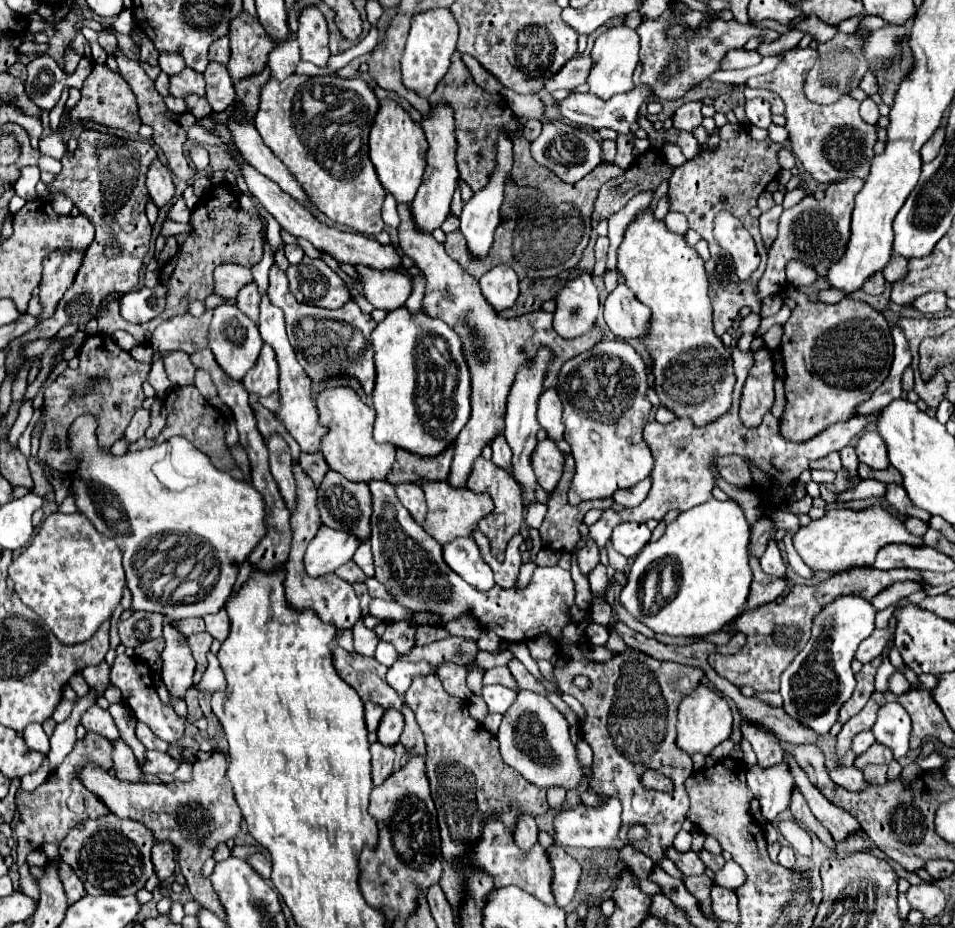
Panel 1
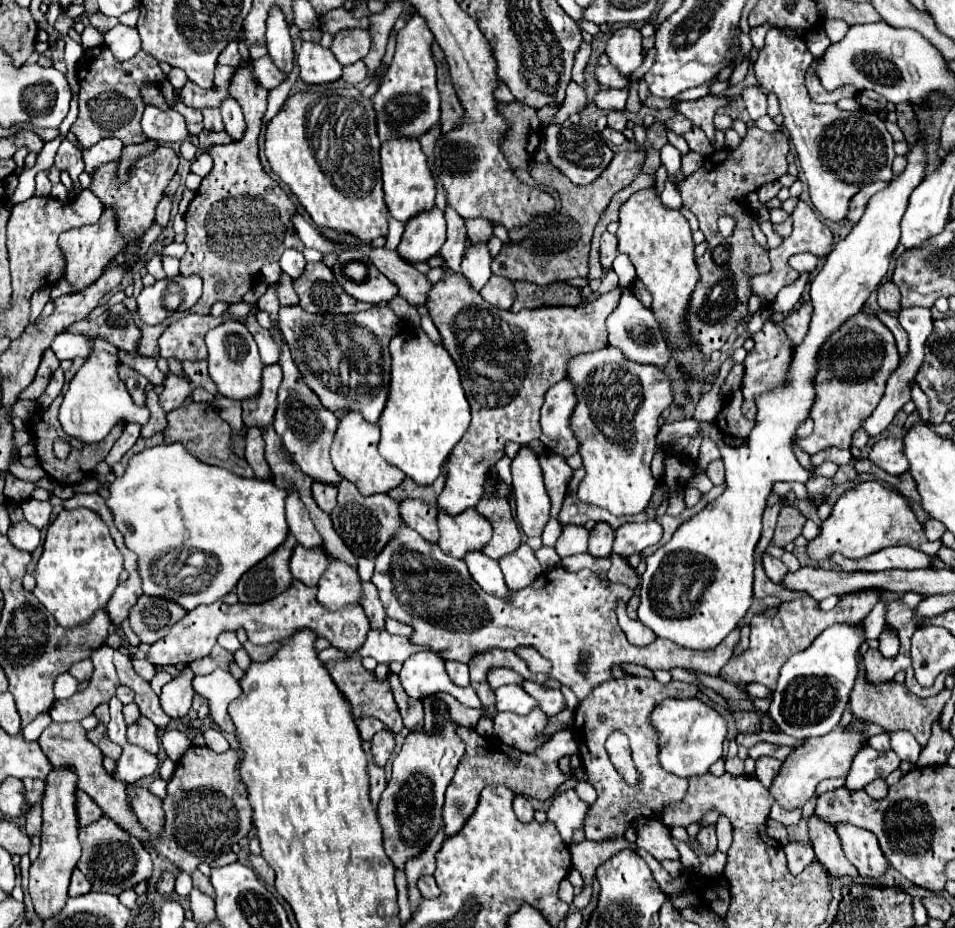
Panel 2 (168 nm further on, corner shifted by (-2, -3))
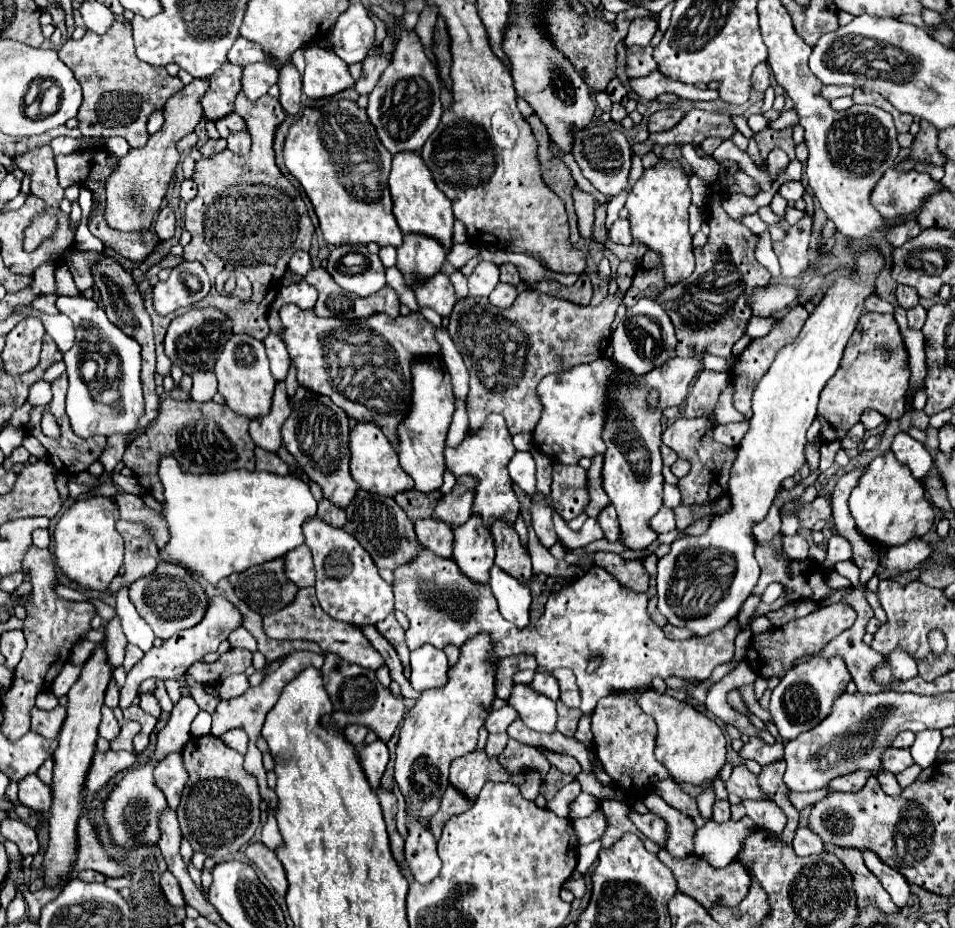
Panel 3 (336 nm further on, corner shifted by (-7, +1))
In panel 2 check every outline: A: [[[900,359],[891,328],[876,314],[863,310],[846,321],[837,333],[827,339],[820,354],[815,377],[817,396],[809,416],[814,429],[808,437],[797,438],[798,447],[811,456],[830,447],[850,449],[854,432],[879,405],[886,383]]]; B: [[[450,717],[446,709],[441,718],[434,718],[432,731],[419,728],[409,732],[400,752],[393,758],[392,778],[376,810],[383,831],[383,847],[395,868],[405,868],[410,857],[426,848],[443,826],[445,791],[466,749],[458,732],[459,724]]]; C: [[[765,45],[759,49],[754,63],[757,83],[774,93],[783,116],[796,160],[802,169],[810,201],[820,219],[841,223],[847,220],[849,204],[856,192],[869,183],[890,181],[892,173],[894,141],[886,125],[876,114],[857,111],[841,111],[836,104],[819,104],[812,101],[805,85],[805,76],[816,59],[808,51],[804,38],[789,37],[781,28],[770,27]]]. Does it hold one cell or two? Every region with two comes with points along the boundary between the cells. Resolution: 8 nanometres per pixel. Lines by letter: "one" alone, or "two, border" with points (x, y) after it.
A: one
B: one
C: one

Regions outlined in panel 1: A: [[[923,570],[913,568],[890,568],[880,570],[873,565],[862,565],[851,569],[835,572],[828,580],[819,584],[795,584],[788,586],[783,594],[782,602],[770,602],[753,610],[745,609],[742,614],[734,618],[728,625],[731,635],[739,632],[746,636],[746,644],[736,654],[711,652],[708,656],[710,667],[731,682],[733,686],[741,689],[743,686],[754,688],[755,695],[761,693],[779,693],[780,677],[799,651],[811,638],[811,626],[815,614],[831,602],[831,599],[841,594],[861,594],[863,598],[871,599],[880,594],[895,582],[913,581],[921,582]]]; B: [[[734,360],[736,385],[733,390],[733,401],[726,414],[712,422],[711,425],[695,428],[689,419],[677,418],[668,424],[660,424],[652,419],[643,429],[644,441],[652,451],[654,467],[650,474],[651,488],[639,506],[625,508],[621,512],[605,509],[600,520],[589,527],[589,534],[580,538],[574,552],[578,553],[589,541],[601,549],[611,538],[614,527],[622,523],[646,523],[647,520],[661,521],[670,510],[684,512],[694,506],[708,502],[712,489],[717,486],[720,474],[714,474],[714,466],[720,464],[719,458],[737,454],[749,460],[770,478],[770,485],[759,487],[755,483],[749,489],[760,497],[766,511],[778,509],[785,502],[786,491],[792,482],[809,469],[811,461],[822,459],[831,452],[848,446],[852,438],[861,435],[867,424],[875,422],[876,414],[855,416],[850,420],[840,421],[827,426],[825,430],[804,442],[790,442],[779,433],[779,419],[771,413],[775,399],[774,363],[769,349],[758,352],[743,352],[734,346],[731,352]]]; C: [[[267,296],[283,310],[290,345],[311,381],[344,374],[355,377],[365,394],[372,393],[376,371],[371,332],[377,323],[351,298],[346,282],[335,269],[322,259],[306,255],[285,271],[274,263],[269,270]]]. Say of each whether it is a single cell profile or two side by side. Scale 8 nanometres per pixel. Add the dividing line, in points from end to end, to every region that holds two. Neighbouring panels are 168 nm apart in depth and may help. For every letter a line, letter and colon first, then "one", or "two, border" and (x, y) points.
A: one
B: two, border (753, 353), (754, 361), (740, 392), (738, 417), (746, 427), (755, 427), (770, 412)
C: two, border (285, 271), (289, 290), (301, 303), (335, 309), (351, 298)

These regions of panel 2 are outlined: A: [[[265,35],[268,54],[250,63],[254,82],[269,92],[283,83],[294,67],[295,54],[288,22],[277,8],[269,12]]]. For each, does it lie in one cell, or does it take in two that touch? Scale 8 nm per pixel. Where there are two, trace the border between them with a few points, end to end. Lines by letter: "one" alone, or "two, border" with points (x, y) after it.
A: two, border (267, 55), (275, 66), (286, 76)

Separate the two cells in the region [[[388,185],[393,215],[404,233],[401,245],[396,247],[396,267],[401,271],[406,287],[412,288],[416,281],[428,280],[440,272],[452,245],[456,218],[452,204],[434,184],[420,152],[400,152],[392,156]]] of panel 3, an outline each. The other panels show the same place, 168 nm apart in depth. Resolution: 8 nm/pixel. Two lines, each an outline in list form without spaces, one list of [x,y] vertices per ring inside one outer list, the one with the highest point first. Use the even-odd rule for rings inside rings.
[[[400,152],[392,156],[392,167],[388,177],[392,198],[392,210],[402,233],[422,233],[434,237],[445,250],[452,245],[453,224],[456,219],[452,204],[437,184],[434,184],[430,171],[426,168],[420,152]]]
[[[422,233],[403,235],[401,245],[396,247],[396,267],[404,277],[406,287],[419,280],[428,280],[440,272],[448,250],[434,237]]]

